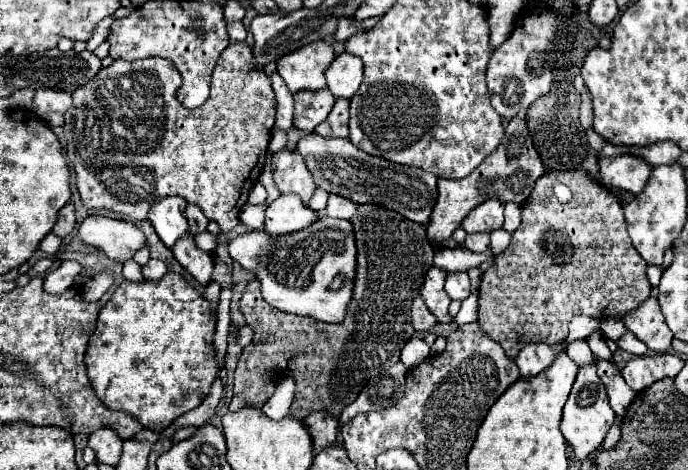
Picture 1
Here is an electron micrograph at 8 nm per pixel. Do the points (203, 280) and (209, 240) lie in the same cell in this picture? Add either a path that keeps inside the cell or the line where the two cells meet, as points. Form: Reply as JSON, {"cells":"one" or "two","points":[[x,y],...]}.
{"cells":"two","points":[[194,237],[195,245],[199,249],[202,249],[203,251],[206,251],[210,254]]}

